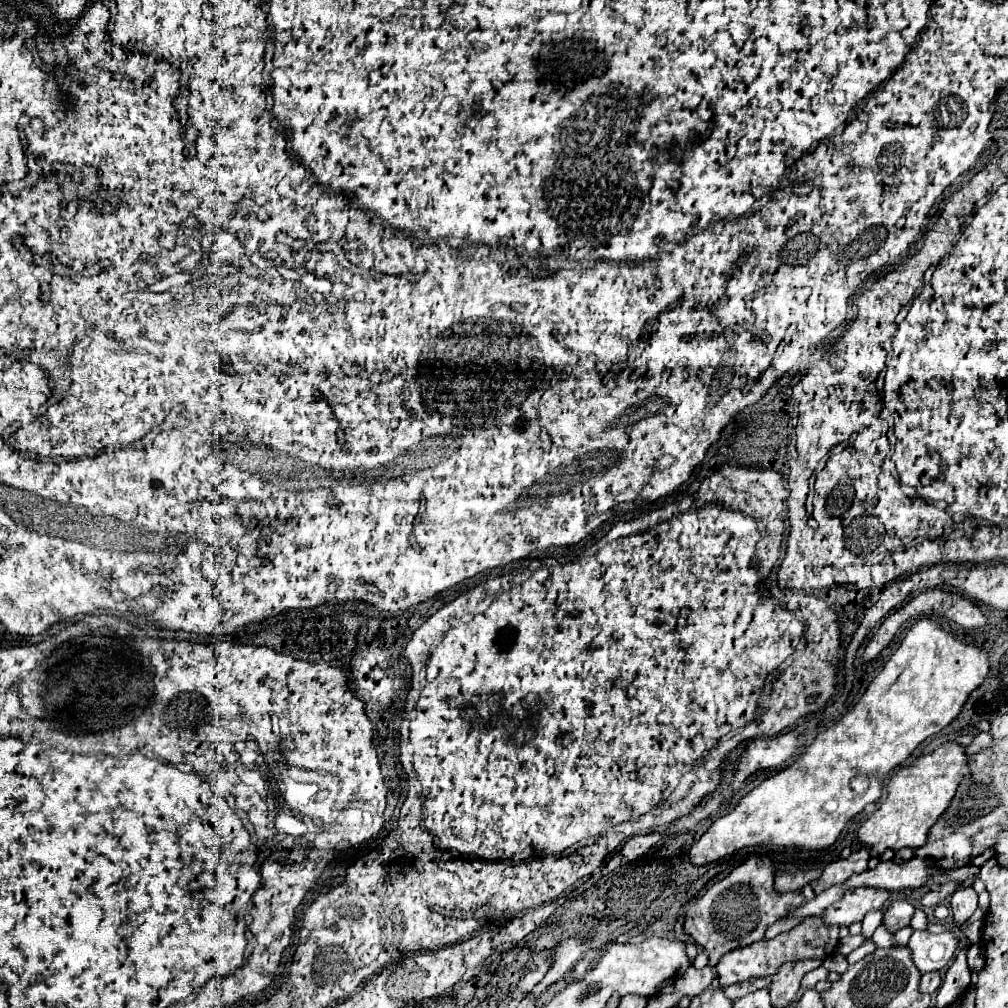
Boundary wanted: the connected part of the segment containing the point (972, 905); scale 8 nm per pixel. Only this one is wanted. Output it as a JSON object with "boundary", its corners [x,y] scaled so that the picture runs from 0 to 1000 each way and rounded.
{"boundary":[[[964,880],[948,884],[942,892],[942,902],[944,902],[944,910],[948,918],[958,916],[970,902],[970,886]]]}

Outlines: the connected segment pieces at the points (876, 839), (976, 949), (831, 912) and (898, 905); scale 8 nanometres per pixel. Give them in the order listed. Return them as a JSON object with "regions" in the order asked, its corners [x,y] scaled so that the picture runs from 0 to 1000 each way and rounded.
{"regions":[[[[937,737],[925,747],[911,751],[899,765],[889,765],[879,779],[879,793],[873,801],[855,816],[851,832],[859,836],[865,848],[873,848],[877,842],[891,844],[895,840],[911,842],[921,832],[925,818],[940,803],[940,797],[948,789],[952,775],[960,769],[958,741],[952,737]]],[[[973,935],[967,936],[962,939],[959,947],[960,957],[963,964],[974,963],[977,957],[977,948],[976,948],[976,938]]],[[[851,880],[841,882],[837,890],[825,898],[821,904],[817,904],[815,914],[817,918],[845,918],[849,914],[855,914],[861,904],[871,904],[879,896],[883,884],[881,882],[869,882],[869,880]]],[[[891,892],[887,894],[881,904],[877,906],[877,918],[883,926],[887,926],[889,922],[895,922],[899,918],[903,918],[903,912],[905,912],[905,906],[907,906],[907,898],[901,894],[901,892]]]]}

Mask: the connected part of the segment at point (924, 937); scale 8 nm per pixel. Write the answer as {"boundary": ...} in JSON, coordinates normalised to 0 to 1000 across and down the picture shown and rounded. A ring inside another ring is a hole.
{"boundary":[[[907,924],[901,936],[907,955],[915,965],[933,963],[940,953],[946,949],[950,939],[950,932],[946,926],[921,926],[921,924]]]}

